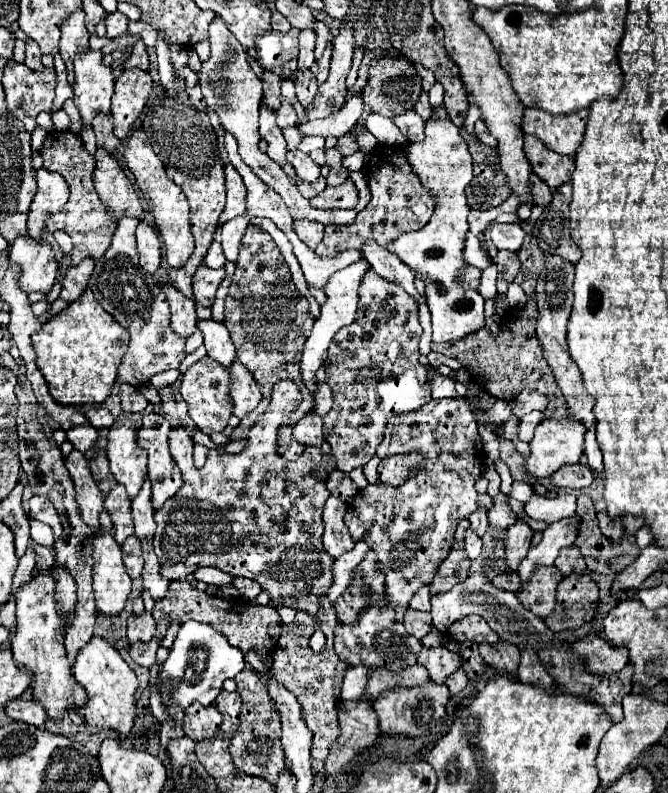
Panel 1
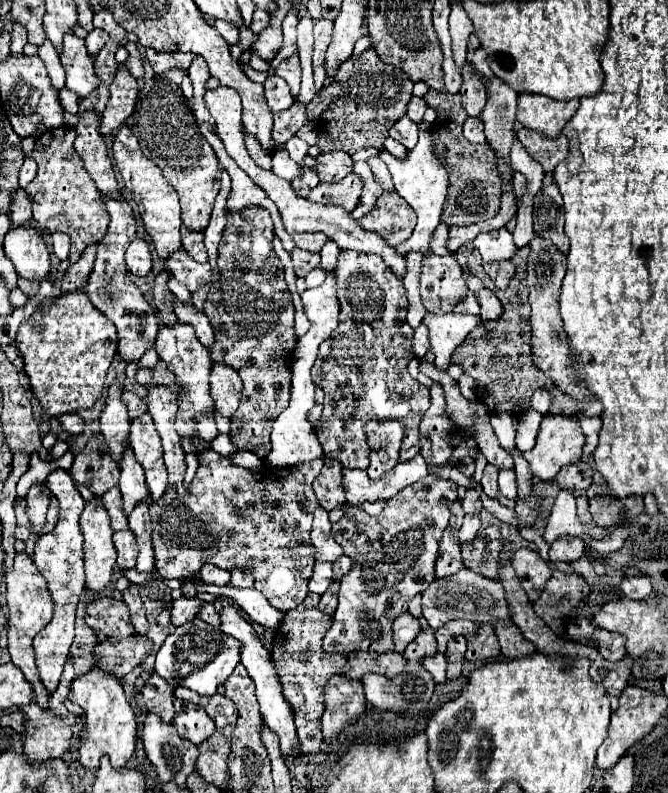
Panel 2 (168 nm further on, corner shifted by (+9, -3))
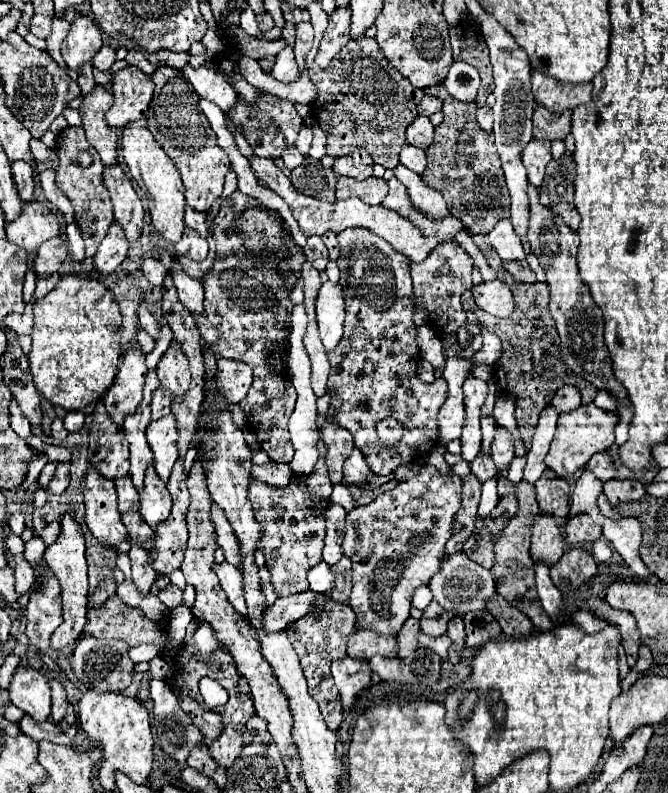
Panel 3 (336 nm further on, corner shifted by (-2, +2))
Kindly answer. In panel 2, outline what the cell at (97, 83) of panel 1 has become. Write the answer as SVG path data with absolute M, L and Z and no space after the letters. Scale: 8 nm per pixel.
M73 33L65 35L59 59L67 73L67 87L75 91L81 99L97 89L99 81L95 77L95 59L87 53L83 39Z

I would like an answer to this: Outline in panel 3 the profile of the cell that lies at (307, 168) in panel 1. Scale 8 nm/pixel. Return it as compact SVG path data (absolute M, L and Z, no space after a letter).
M290 146L284 154L282 154L282 160L284 160L284 164L286 164L286 168L290 168L290 170L294 170L296 166L300 166L302 164L302 154L298 152L298 148L296 146Z

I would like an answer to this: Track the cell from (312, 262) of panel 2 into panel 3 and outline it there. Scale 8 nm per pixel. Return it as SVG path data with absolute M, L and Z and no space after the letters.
M308 236L308 242L304 246L304 254L306 260L316 268L316 270L324 270L328 264L328 250L324 246L324 242L318 236Z

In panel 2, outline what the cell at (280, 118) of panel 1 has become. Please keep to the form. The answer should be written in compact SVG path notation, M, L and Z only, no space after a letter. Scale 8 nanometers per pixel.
M269 75L267 81L263 83L263 87L265 87L265 97L267 97L267 103L269 103L269 109L273 113L285 111L285 109L289 109L295 103L293 95L289 93L287 83L281 77Z

